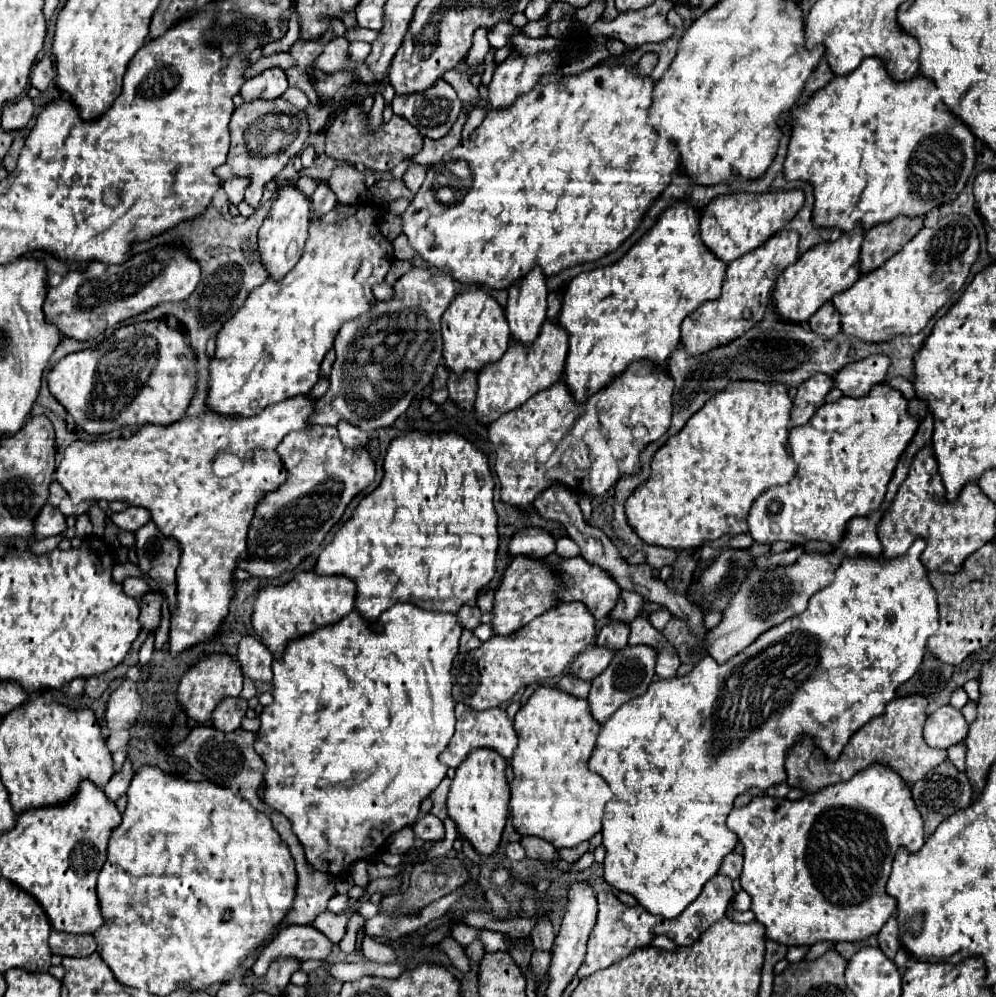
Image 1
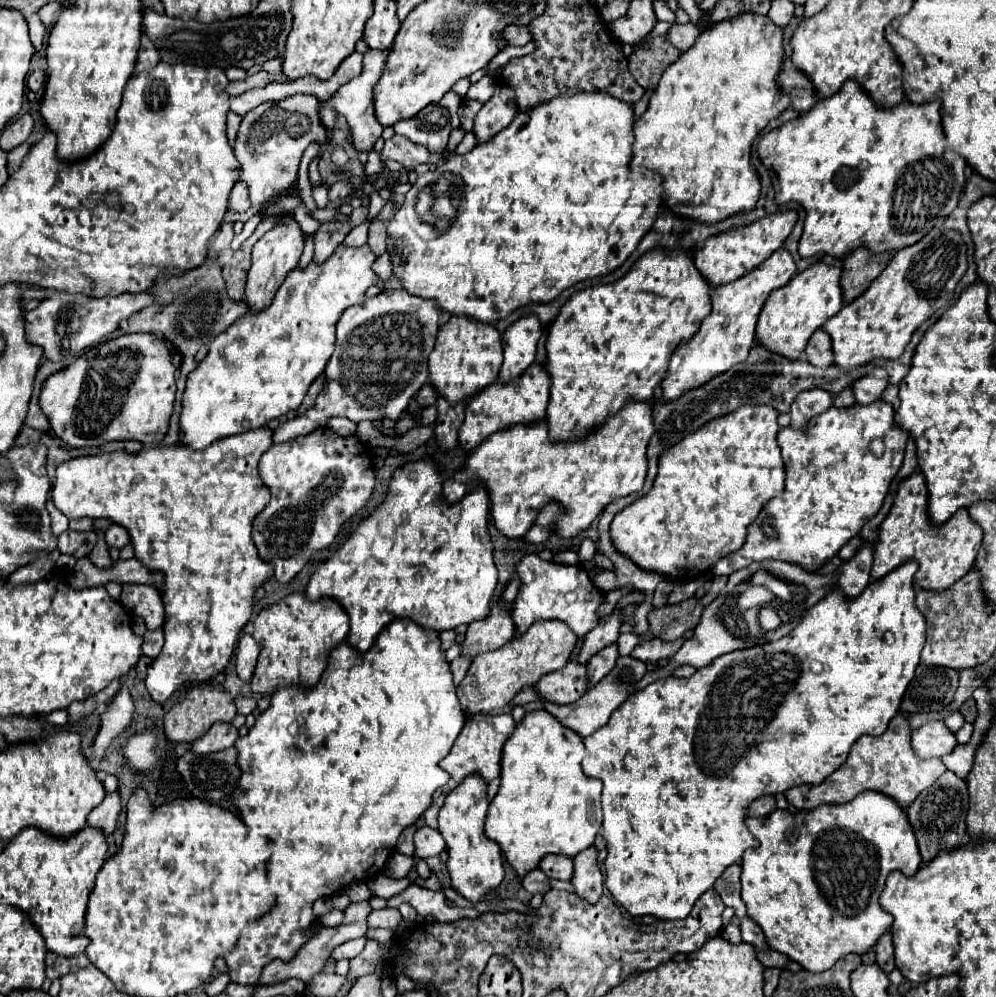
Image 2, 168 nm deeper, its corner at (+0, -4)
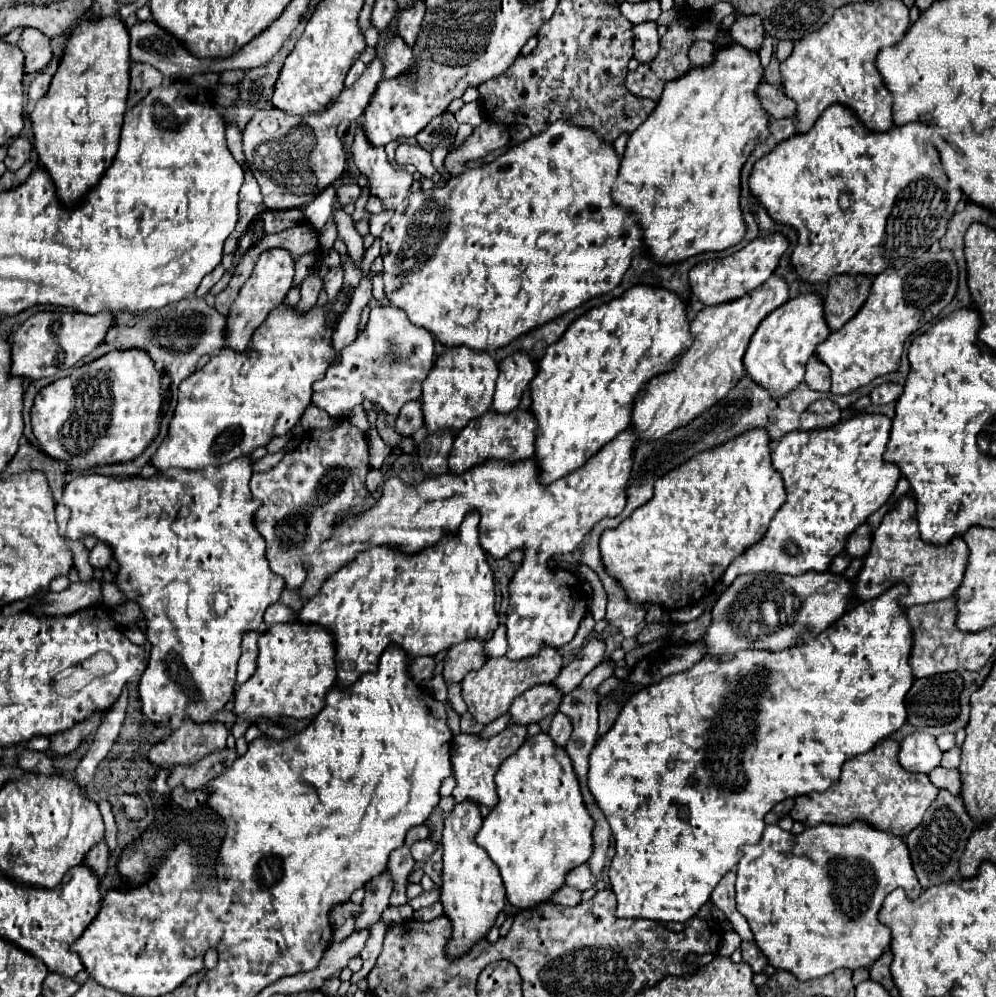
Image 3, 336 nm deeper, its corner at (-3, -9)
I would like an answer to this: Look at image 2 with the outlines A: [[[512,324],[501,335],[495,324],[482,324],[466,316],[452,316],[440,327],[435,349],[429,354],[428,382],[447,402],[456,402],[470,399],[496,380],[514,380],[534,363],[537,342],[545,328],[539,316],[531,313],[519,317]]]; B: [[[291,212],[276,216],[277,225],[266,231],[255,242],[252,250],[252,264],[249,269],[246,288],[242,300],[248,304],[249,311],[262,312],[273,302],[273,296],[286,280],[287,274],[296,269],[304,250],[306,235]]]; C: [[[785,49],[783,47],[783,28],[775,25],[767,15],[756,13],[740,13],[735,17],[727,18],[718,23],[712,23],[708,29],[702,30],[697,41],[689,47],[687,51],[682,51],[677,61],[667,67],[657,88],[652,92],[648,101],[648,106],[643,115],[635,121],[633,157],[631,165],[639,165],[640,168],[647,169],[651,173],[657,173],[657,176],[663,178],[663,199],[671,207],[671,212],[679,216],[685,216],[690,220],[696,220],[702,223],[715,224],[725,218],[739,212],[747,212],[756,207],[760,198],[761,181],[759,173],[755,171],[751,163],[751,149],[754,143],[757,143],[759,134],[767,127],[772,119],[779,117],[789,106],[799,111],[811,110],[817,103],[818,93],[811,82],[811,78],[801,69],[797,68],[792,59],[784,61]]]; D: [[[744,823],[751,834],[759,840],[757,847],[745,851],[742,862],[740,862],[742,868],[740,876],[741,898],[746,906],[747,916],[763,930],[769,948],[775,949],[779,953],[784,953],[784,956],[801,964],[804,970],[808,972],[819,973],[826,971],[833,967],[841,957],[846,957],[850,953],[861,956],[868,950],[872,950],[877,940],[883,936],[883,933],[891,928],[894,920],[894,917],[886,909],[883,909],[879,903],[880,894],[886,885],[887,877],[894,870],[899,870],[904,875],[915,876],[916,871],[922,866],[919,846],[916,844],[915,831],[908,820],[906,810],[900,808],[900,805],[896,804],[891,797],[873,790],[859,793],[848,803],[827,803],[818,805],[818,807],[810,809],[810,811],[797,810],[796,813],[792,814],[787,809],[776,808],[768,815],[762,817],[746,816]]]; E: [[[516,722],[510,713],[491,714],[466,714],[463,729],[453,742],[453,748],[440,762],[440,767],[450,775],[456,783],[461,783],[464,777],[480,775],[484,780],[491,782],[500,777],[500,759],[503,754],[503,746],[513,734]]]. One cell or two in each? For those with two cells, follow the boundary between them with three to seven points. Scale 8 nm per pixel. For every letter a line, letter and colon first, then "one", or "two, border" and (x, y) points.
A: two, border (502, 335), (503, 359), (498, 379)
B: one
C: two, border (785, 61), (779, 70), (776, 82), (779, 88), (790, 97), (791, 105)
D: one
E: one

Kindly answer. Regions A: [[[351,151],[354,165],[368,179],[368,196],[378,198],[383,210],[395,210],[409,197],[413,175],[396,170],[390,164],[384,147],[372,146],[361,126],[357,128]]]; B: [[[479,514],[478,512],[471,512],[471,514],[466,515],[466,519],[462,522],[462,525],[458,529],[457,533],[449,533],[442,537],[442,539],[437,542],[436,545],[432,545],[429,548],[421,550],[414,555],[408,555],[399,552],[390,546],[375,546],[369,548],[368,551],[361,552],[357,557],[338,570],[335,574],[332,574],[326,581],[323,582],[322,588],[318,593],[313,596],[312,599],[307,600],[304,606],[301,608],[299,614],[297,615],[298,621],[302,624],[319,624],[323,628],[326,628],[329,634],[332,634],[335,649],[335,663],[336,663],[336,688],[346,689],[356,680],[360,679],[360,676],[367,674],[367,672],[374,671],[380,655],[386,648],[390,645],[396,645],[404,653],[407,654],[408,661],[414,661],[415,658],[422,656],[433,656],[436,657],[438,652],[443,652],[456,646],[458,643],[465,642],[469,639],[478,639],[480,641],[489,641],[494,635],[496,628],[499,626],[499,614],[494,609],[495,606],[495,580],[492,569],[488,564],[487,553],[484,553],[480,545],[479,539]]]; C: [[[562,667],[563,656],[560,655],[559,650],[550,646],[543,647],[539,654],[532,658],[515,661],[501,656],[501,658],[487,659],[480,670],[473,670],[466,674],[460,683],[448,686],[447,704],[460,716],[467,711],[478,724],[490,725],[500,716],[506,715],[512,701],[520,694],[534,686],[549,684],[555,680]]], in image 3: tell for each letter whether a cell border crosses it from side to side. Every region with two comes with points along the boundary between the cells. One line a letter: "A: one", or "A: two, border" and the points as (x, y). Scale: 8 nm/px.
A: one
B: one
C: two, border (460, 683), (461, 697), (467, 710)

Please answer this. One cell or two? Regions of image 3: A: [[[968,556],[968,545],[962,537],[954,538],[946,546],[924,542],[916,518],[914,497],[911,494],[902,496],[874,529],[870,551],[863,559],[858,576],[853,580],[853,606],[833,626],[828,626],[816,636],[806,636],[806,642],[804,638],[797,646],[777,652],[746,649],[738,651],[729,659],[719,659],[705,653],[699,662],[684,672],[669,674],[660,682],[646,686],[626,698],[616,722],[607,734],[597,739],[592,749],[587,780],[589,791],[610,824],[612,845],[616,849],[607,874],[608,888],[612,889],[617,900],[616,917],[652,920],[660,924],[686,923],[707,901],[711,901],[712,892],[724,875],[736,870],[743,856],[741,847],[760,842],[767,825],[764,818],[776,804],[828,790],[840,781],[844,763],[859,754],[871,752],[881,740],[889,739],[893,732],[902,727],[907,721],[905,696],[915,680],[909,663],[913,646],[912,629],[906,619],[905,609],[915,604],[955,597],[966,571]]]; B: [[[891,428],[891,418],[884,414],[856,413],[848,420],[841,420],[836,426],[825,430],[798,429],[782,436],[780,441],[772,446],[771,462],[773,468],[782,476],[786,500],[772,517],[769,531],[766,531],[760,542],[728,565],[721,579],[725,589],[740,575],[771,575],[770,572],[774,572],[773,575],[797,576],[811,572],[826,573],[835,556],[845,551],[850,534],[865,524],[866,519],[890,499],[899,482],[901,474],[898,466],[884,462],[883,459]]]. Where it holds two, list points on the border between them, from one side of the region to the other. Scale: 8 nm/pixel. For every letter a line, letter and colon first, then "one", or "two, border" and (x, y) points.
A: two, border (854, 602), (872, 599), (892, 585), (902, 583), (907, 592), (898, 602), (904, 609)
B: one

